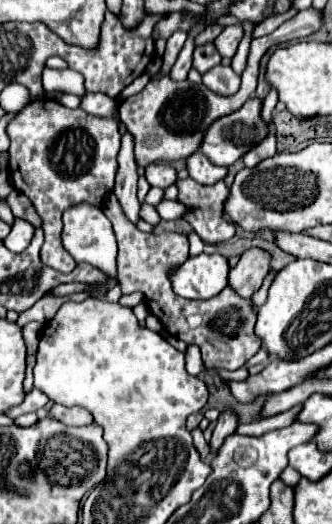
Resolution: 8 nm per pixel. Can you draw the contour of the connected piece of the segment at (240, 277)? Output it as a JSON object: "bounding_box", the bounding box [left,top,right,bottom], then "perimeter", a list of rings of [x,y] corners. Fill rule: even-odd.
{"bounding_box":[229,248,271,298],"perimeter":[[[249,248],[241,254],[237,266],[231,268],[229,286],[237,294],[243,294],[243,298],[251,298],[259,290],[263,278],[267,276],[269,266],[271,266],[271,254],[267,250]]]}

